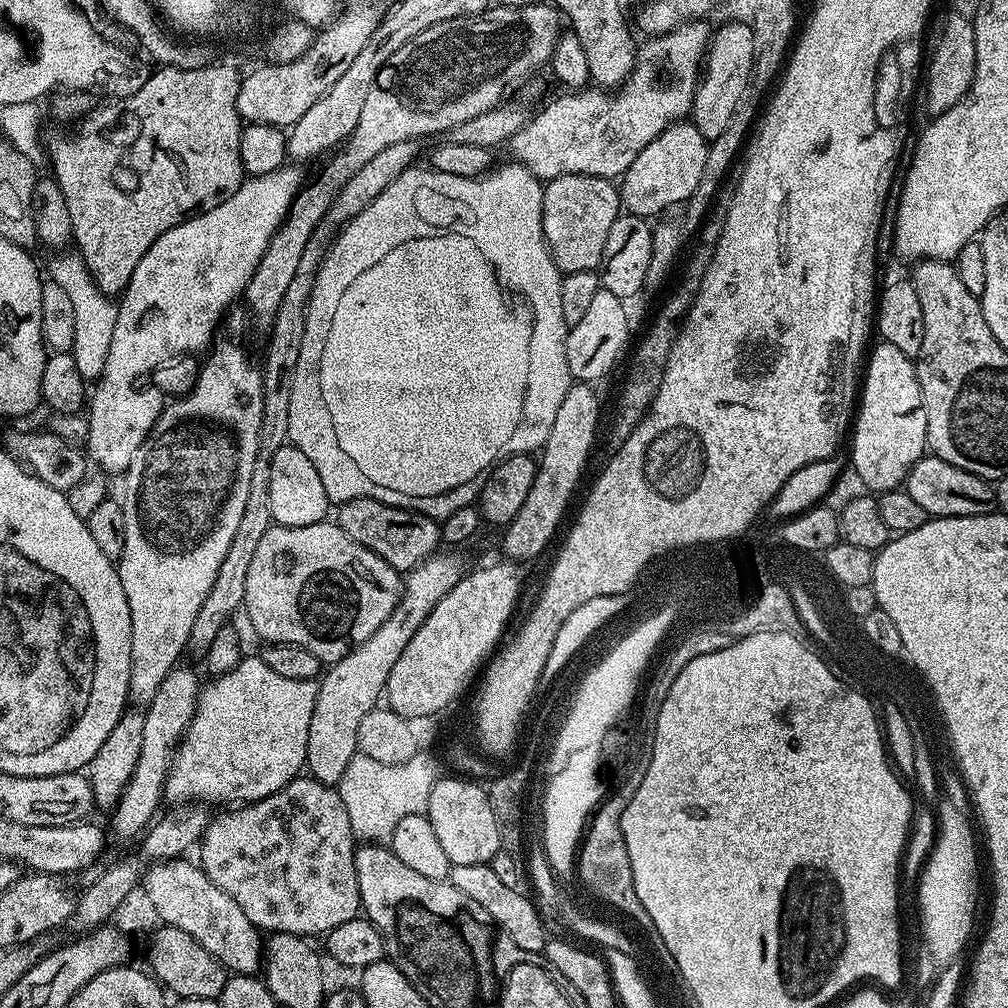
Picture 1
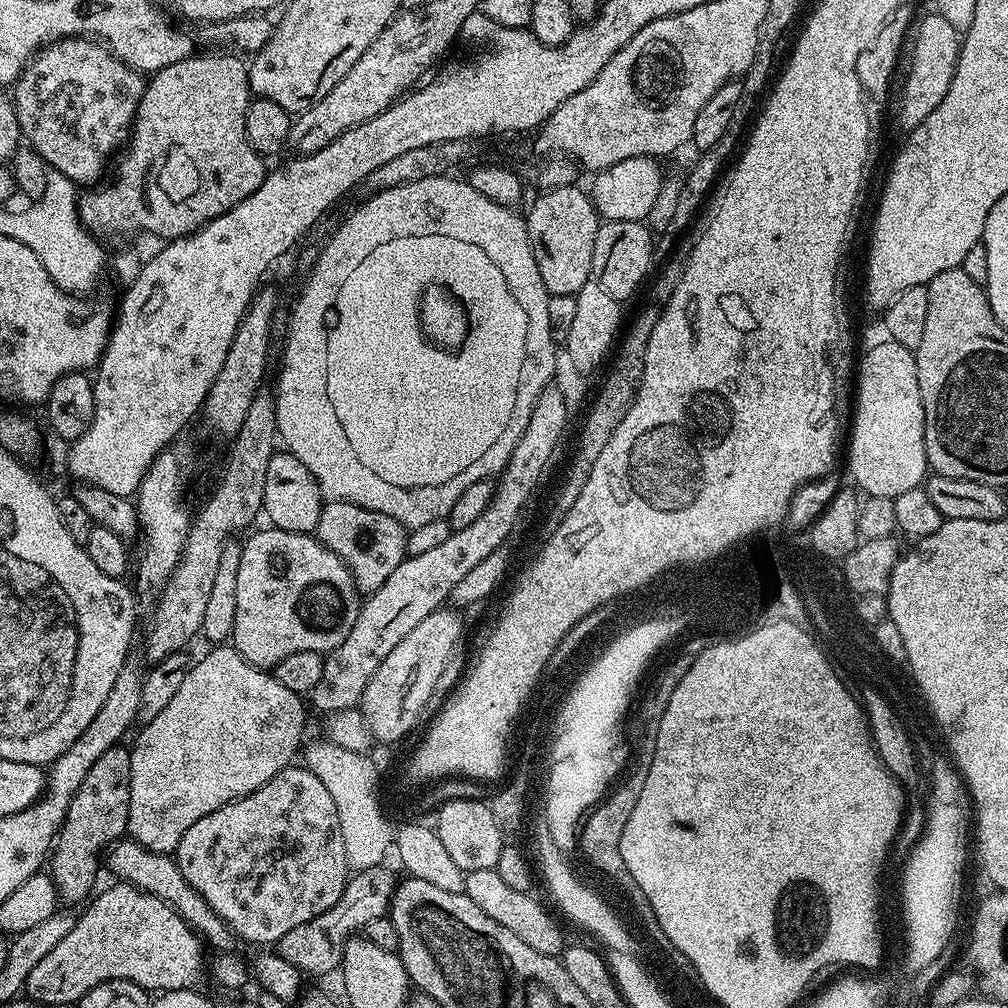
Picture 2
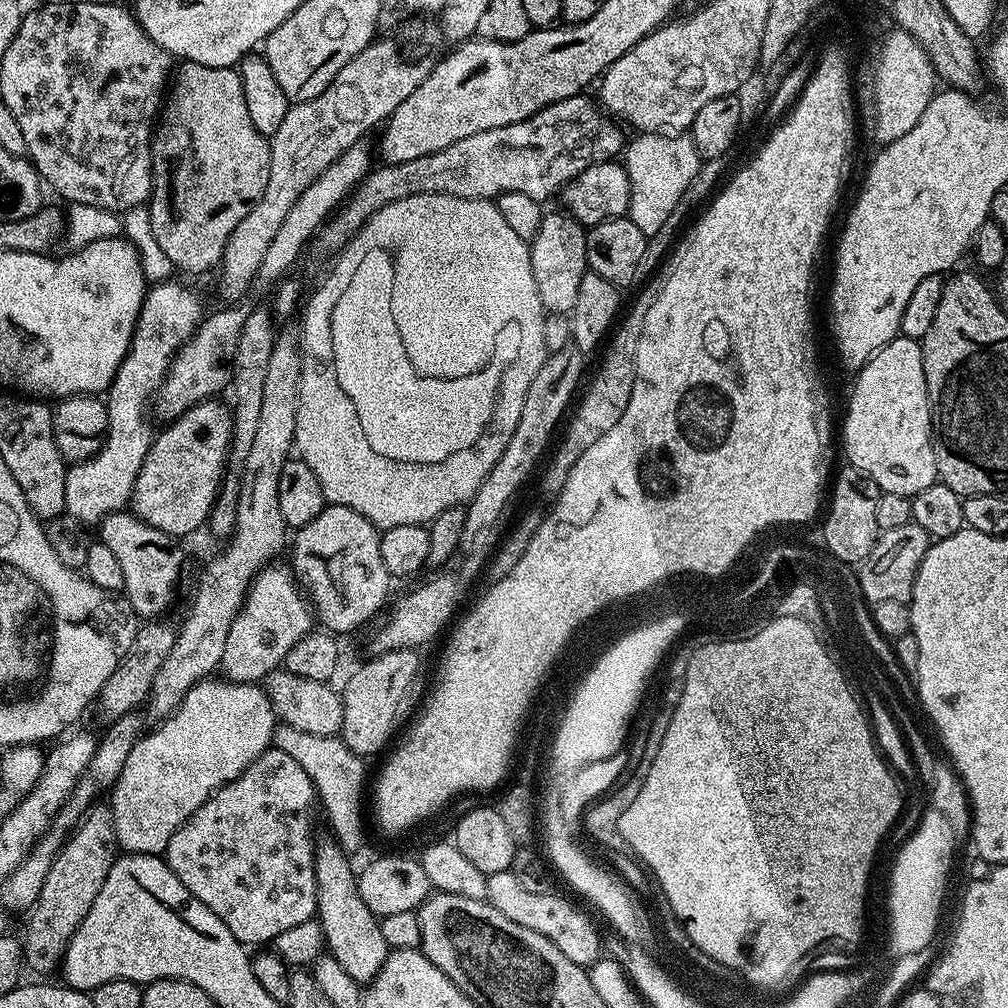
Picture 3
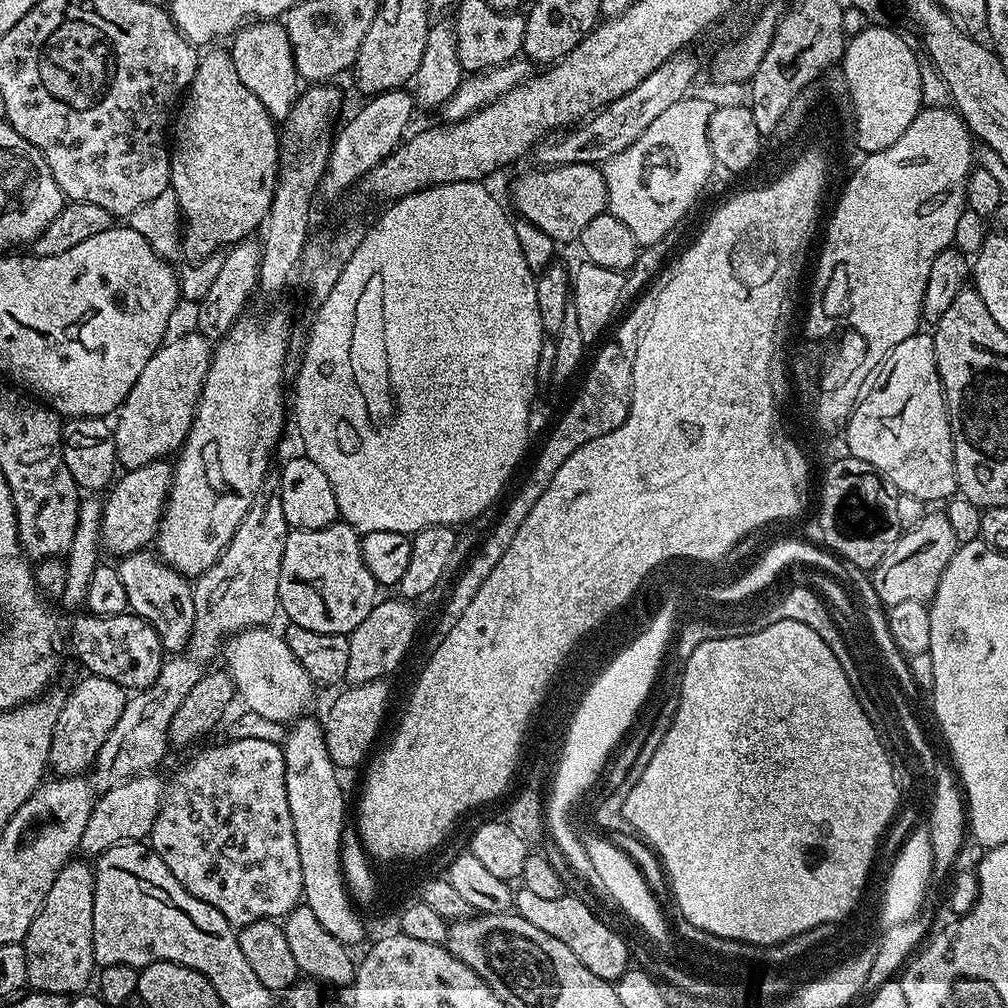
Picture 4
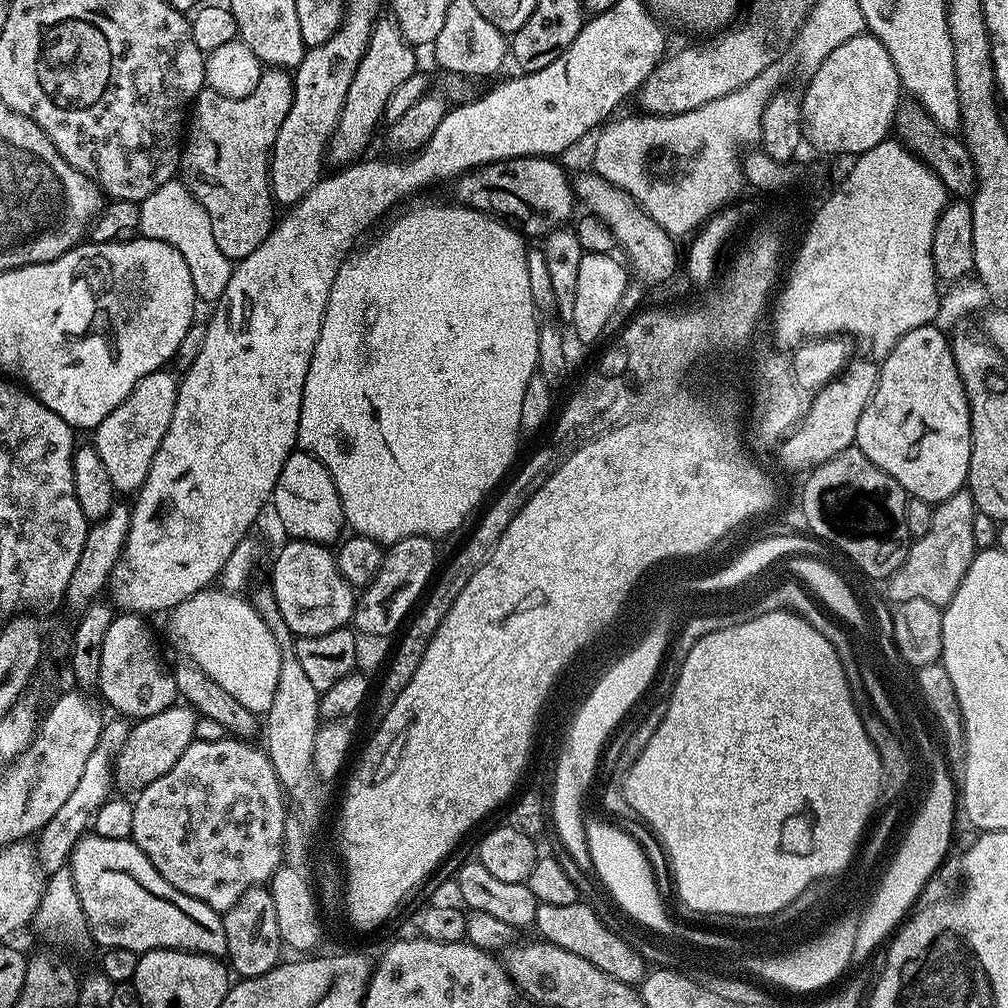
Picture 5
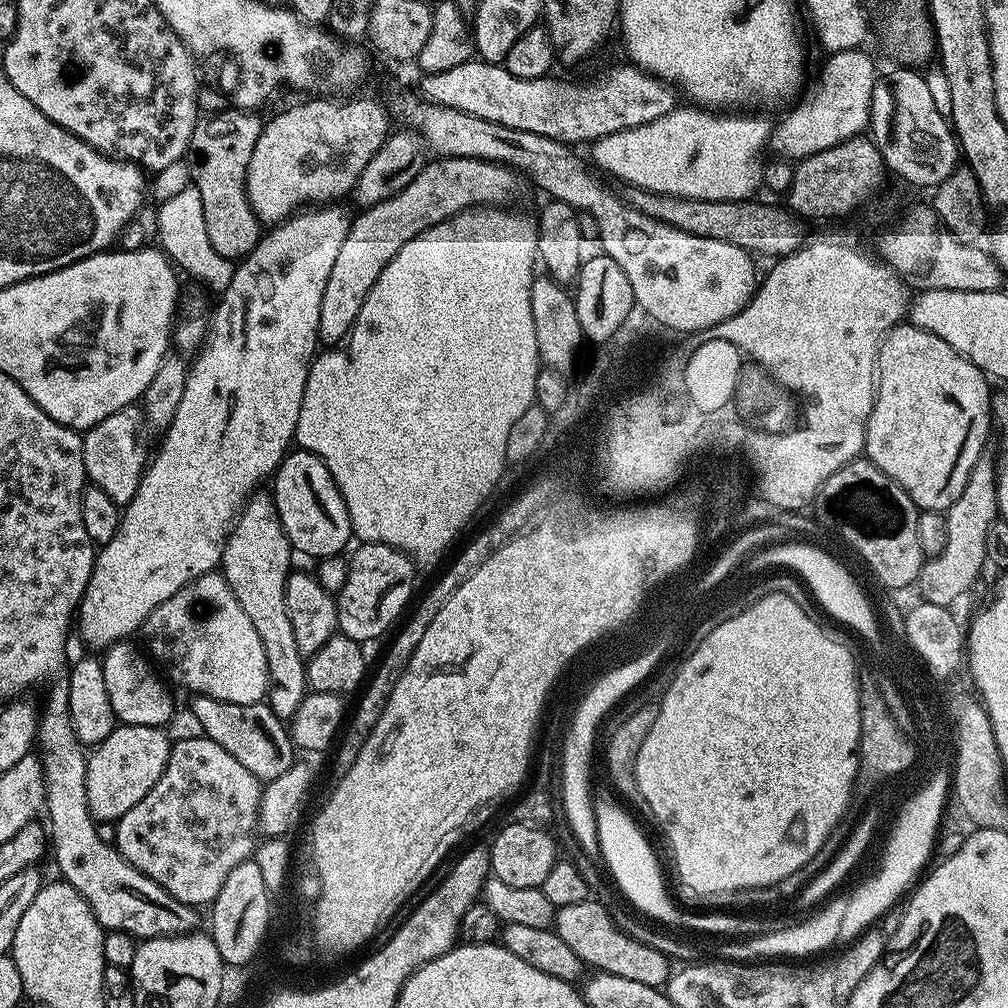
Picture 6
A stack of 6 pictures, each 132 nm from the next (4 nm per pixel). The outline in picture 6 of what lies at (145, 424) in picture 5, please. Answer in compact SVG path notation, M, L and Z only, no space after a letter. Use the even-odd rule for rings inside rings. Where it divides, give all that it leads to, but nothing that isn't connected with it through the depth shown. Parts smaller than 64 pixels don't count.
M129 406L110 414L110 418L102 418L102 422L87 429L82 436L85 477L90 481L91 487L100 488L102 494L114 498L114 502L121 506L132 501L144 476L146 455L144 456L144 444L140 441L140 427L145 427L145 424L141 409Z

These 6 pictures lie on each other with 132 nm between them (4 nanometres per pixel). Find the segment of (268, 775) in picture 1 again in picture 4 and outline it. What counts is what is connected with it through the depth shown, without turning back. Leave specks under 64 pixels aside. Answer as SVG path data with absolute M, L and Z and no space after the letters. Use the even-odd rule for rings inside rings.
M156 774L131 776L118 786L114 786L109 792L99 793L92 806L92 817L86 822L86 830L82 830L79 851L85 852L83 853L85 857L95 858L105 850L143 841L152 831L161 799L162 780L160 784Z

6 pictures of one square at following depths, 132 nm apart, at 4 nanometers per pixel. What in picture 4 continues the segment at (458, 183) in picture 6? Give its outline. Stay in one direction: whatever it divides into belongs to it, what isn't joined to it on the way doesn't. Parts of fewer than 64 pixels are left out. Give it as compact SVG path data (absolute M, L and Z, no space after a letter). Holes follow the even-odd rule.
M558 164L539 170L541 172L528 172L513 182L512 204L516 207L515 215L538 226L538 230L546 230L546 234L550 234L554 241L579 241L586 225L608 207L603 171L595 164Z

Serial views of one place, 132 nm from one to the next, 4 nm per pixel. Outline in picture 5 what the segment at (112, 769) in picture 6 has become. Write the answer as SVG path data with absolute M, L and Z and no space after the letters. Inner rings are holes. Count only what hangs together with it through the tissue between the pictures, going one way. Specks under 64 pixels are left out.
M177 702L153 716L137 719L129 729L126 746L117 757L117 787L139 790L162 778L162 774L166 774L166 770L170 770L170 766L182 758L182 754L196 739L197 719L196 709L189 708L183 702Z

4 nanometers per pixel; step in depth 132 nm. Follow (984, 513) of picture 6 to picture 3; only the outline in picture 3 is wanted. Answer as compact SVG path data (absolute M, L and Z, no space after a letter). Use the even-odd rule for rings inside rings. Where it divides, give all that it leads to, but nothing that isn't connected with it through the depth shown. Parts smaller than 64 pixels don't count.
M917 524L898 526L898 530L881 532L876 545L858 565L861 594L869 605L878 602L908 602L912 598L912 583L920 569L922 558L928 553L930 538Z

